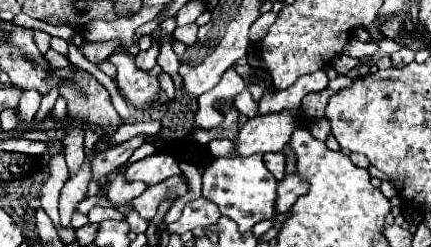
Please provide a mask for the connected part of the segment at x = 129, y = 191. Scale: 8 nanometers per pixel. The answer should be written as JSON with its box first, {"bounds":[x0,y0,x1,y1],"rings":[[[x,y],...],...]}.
{"bounds":[108,175,146,215],"rings":[[[118,175],[110,187],[108,187],[108,201],[114,205],[116,211],[128,215],[130,209],[130,201],[136,199],[138,195],[142,195],[142,191],[146,191],[146,183],[128,183],[124,179],[124,175]]]}

